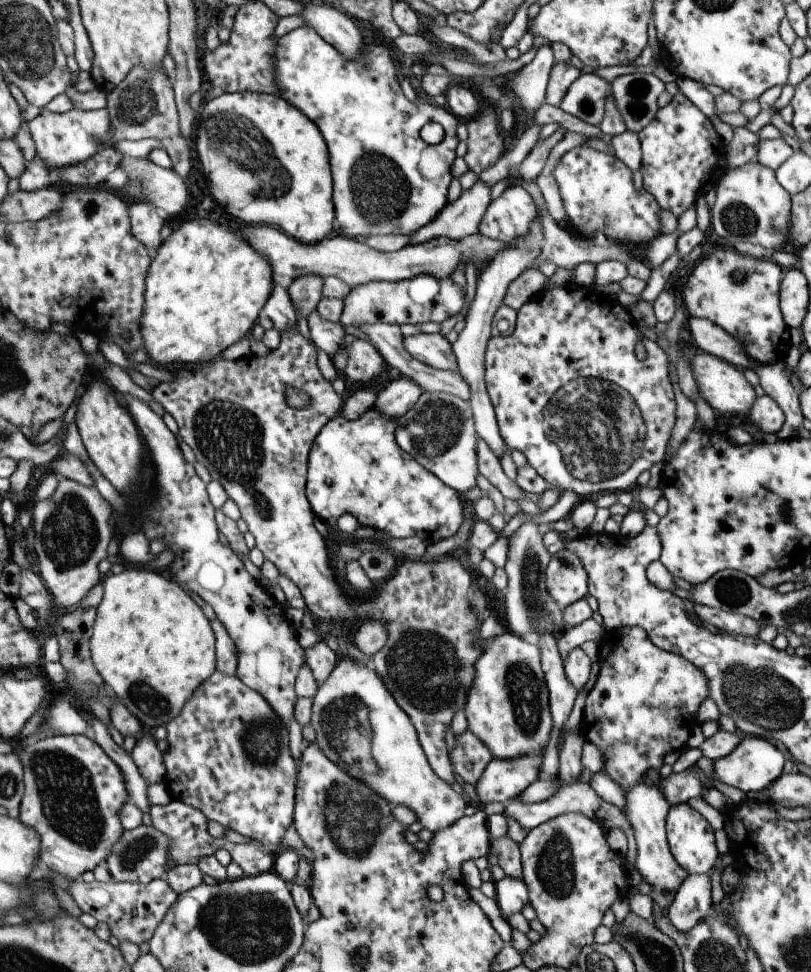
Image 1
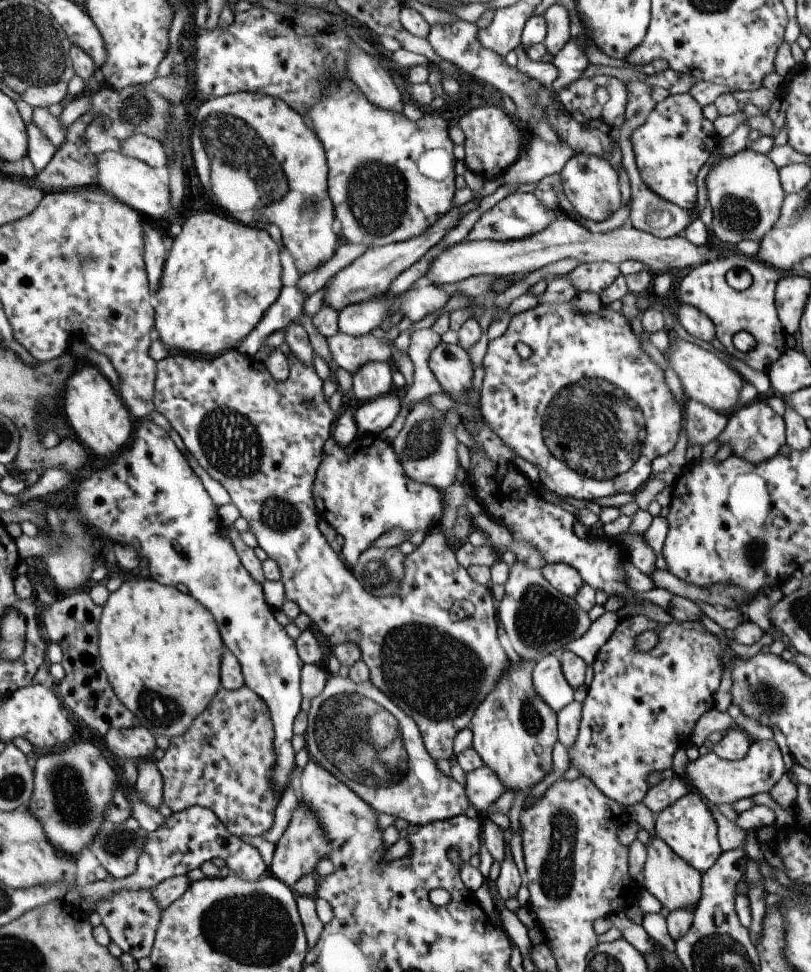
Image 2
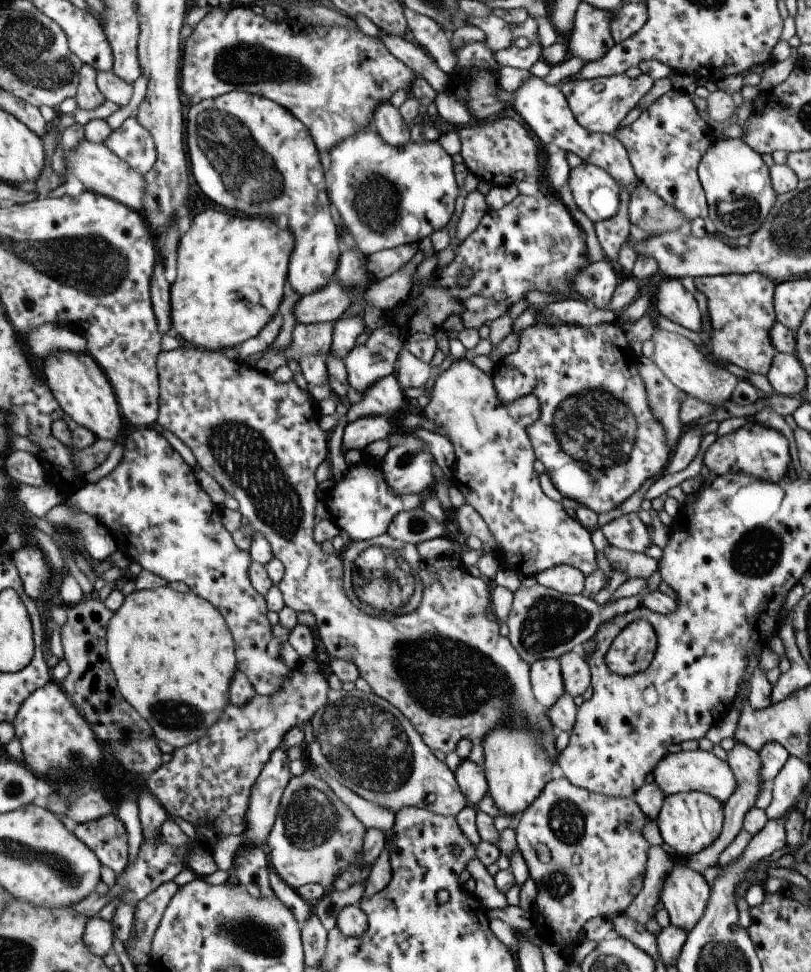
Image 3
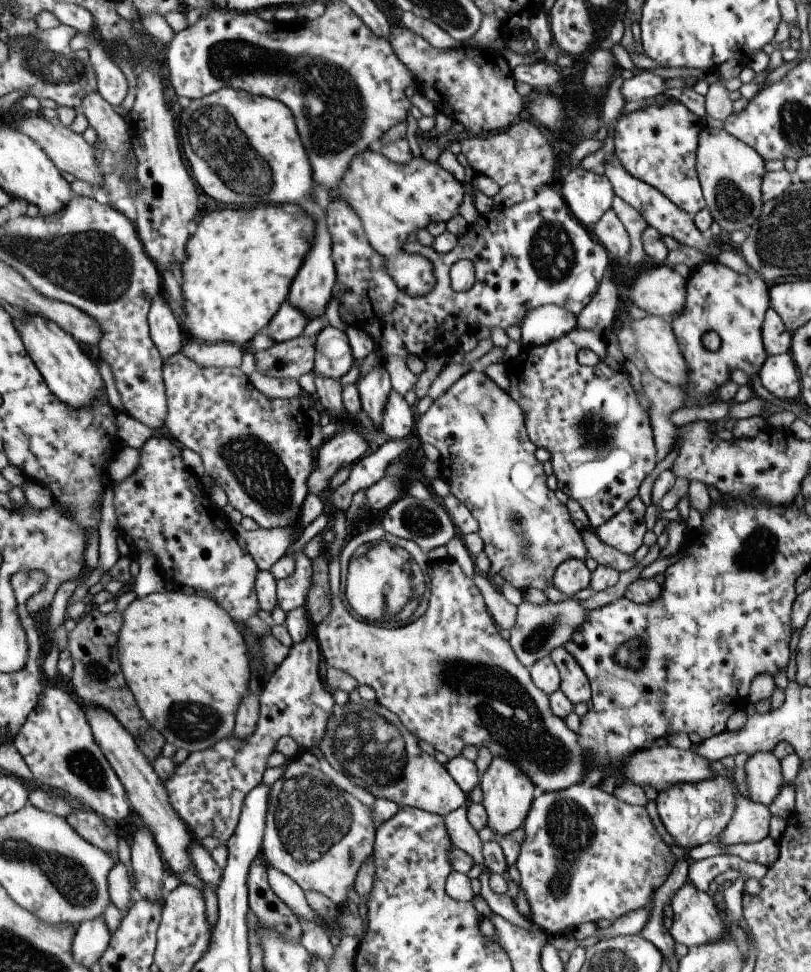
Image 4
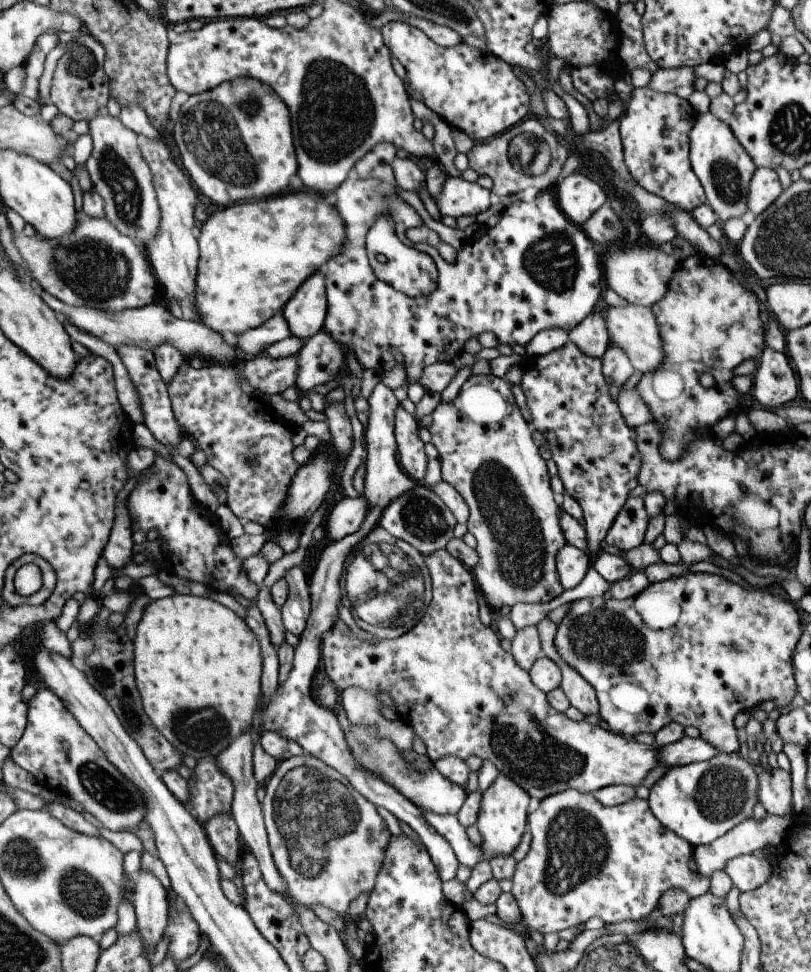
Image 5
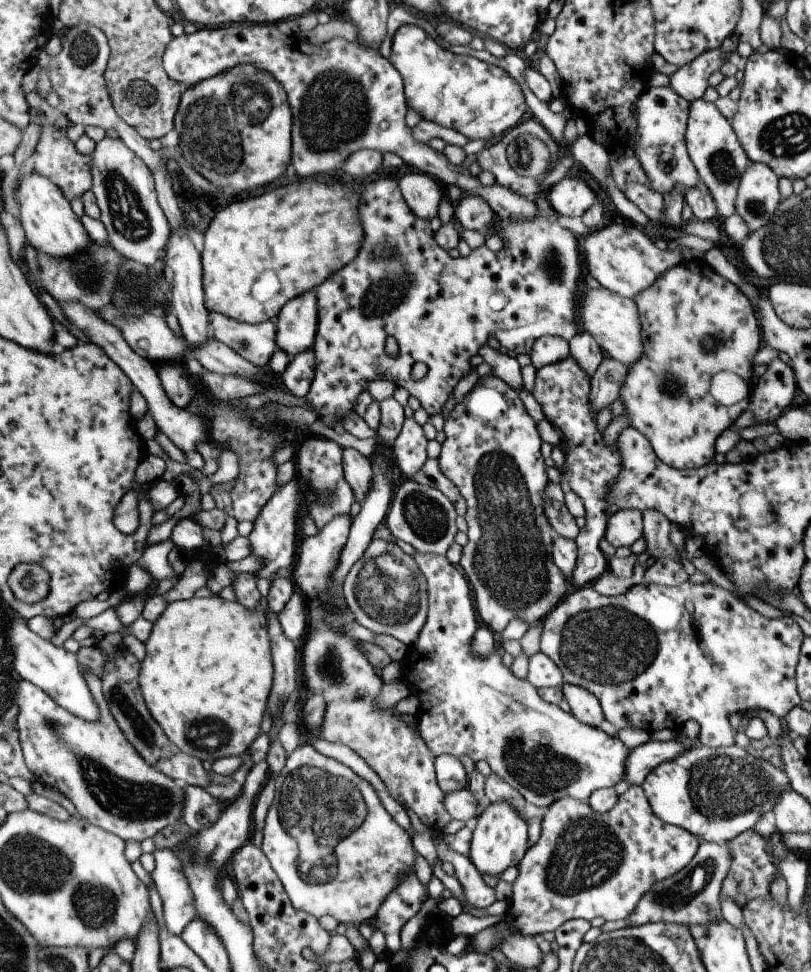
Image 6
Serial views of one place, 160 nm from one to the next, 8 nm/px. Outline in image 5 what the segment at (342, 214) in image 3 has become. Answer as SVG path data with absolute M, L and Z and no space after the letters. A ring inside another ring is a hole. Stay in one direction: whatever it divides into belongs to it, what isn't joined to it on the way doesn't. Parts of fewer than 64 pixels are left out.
M446 176L441 194L433 199L439 214L459 218L459 216L476 216L487 210L489 190L463 180L461 177ZM380 215L377 219L369 221L364 236L364 249L373 274L380 281L390 284L399 294L423 299L436 288L438 274L431 257L412 246L401 244L386 215Z

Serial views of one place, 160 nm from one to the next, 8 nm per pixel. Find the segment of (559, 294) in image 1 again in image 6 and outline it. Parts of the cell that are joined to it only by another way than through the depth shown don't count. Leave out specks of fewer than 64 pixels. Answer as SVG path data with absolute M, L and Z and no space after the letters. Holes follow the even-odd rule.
M568 355L558 363L547 365L536 370L534 378L534 387L532 396L541 406L543 418L547 419L554 427L560 428L563 436L566 438L566 450L564 452L565 466L561 471L561 478L564 488L573 491L583 501L585 524L579 529L577 536L574 538L576 544L576 561L572 566L573 570L570 574L570 580L567 582L570 590L577 590L581 587L588 586L600 574L607 572L607 557L605 557L597 543L604 536L606 527L606 500L604 496L611 486L614 484L614 478L620 469L620 454L618 448L613 443L605 446L601 433L597 430L594 418L595 413L588 405L588 394L590 389L590 378L576 365L573 358Z

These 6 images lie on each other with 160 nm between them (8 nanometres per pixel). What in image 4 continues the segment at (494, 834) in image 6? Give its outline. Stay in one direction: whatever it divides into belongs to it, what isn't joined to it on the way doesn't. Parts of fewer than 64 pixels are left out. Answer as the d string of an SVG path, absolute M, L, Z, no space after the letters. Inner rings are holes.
M495 756L489 762L487 770L481 774L478 786L482 793L481 806L487 814L486 826L489 826L495 834L505 836L523 824L523 820L525 820L525 816L531 807L535 788L531 778L527 778L523 774L523 770L519 770L511 762Z

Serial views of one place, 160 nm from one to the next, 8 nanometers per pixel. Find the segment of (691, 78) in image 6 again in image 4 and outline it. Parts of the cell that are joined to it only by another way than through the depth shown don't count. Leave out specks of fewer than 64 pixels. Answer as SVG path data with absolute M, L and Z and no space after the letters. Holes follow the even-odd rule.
M653 72L635 74L629 80L623 80L621 83L621 98L626 103L650 99L658 94L663 95L667 89L663 82L664 80Z

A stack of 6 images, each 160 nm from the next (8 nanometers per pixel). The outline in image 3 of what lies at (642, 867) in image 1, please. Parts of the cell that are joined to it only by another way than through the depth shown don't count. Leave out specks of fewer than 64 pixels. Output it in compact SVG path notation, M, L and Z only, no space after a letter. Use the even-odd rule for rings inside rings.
M675 865L663 879L660 892L660 900L668 914L668 924L681 929L687 934L701 918L708 901L709 893L710 887L698 872L688 869L683 865Z

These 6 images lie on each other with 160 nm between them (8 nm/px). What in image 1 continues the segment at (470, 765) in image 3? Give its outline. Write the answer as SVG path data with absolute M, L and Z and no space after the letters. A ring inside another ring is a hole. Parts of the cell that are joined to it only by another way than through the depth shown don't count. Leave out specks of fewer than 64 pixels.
M543 751L539 755L525 755L513 760L491 759L474 782L475 794L481 804L515 800L536 778Z

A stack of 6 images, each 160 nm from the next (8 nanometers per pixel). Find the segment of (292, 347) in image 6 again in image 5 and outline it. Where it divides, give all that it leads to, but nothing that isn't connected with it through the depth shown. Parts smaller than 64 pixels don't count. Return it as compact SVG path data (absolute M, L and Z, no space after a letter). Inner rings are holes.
M321 271L303 281L281 310L290 336L307 340L322 330L326 318L326 283Z

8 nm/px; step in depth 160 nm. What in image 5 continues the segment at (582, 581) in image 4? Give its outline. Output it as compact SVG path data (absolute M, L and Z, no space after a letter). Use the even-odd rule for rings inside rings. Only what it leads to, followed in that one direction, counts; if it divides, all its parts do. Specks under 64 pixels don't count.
M567 543L559 548L554 559L558 581L564 590L579 584L591 564L591 560L582 550Z

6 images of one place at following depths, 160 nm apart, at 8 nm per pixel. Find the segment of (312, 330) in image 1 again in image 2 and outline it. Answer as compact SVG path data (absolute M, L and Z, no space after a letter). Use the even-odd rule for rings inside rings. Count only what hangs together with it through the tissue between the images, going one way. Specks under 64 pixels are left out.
M337 332L326 341L332 356L331 370L343 368L353 376L367 361L391 363L391 341L383 337L375 338L370 333L352 337Z

